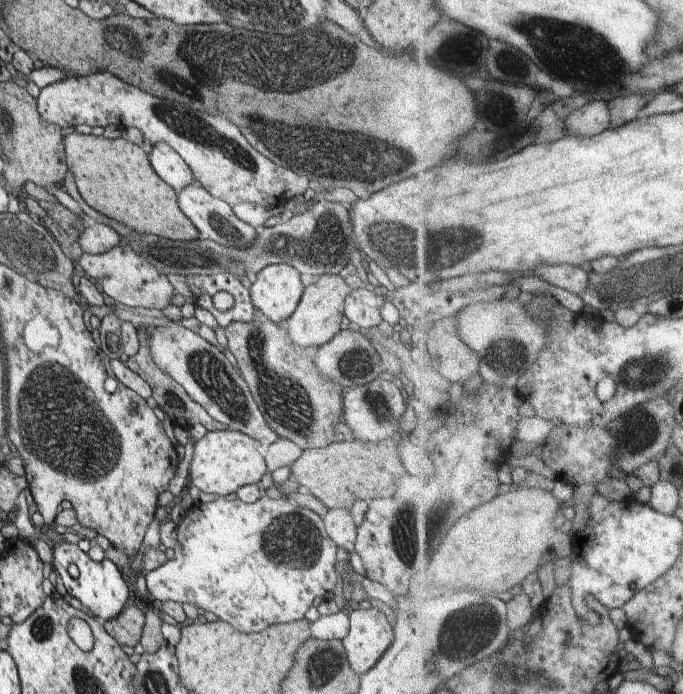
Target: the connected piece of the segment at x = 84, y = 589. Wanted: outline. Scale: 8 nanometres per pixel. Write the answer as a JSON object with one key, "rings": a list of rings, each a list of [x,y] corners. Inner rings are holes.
{"rings":[[[67,541],[54,544],[53,556],[52,568],[58,572],[59,578],[62,578],[64,590],[74,598],[78,598],[96,618],[106,622],[106,620],[118,616],[124,610],[126,602],[129,602],[131,598],[130,590],[122,577],[121,570],[112,560],[104,558],[101,562],[93,561],[88,553],[80,549],[77,544]],[[71,564],[78,567],[79,574],[76,578],[73,578],[68,572]]]}

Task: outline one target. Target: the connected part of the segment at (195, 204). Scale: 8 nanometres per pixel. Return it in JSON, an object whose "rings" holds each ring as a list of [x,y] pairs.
{"rings":[[[198,182],[182,188],[177,193],[177,199],[180,210],[198,229],[200,239],[214,241],[223,248],[246,248],[246,234],[238,232],[226,220],[226,212],[230,212],[226,201],[214,198]]]}

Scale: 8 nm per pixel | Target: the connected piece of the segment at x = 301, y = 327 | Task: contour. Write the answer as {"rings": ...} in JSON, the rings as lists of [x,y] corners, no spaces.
{"rings":[[[324,274],[319,277],[320,280],[316,284],[304,287],[304,294],[302,293],[294,314],[285,322],[289,339],[300,348],[310,346],[319,348],[341,331],[342,306],[346,296],[352,292],[352,288],[346,284],[340,274]]]}

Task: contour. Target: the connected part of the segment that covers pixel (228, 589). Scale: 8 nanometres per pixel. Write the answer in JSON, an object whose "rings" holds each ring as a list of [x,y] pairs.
{"rings":[[[224,497],[218,498],[213,502],[197,503],[188,511],[185,511],[185,516],[182,522],[178,524],[178,544],[174,546],[174,558],[171,558],[158,568],[155,568],[149,573],[144,572],[147,589],[154,596],[157,605],[164,601],[174,601],[180,604],[194,604],[196,608],[202,608],[205,612],[216,614],[223,621],[228,622],[236,630],[242,633],[258,633],[266,630],[266,627],[278,623],[296,622],[304,619],[304,614],[312,607],[316,598],[329,598],[332,595],[332,590],[336,586],[338,577],[334,568],[336,562],[337,544],[326,534],[323,519],[320,516],[305,507],[296,506],[288,499],[272,499],[269,497],[260,497],[254,504],[244,504],[238,497],[234,500],[226,500]]]}

